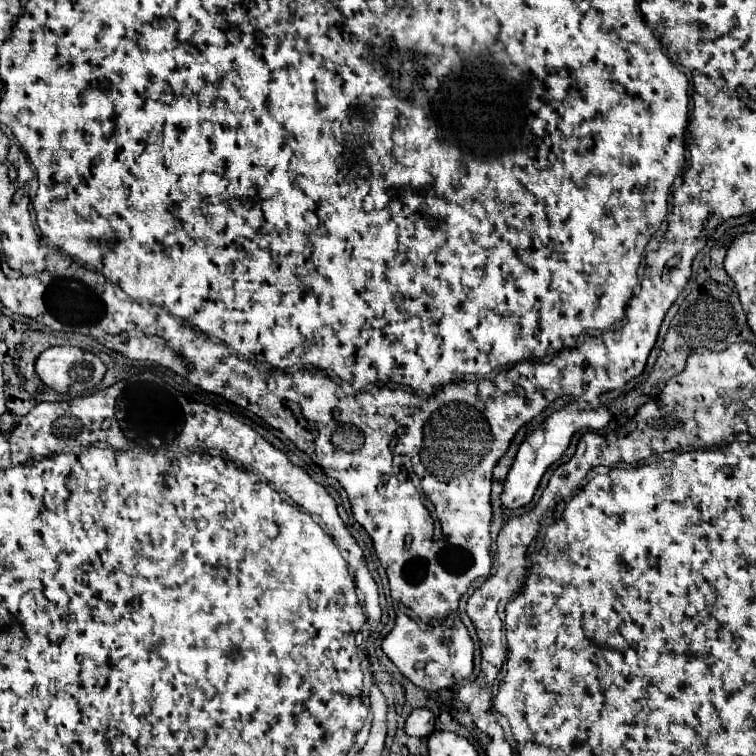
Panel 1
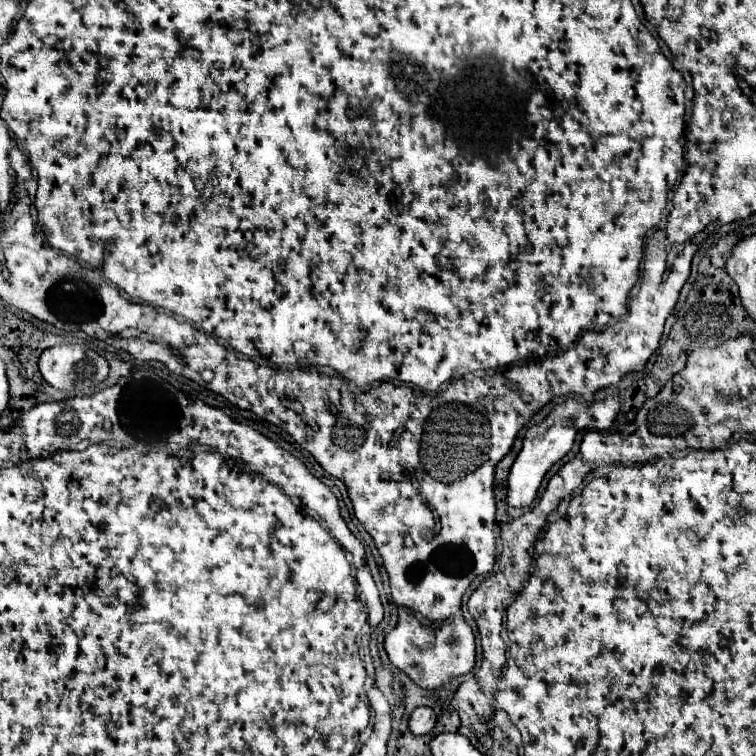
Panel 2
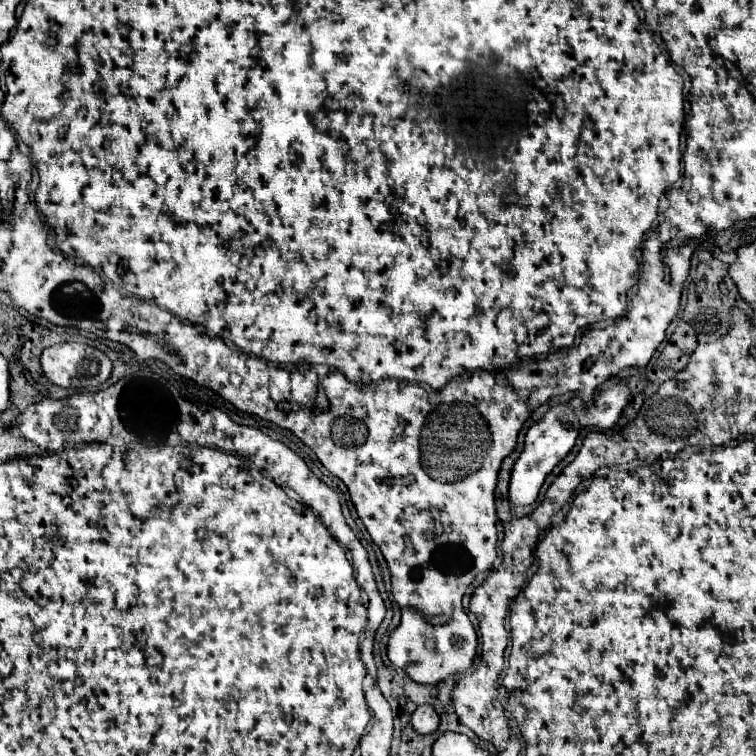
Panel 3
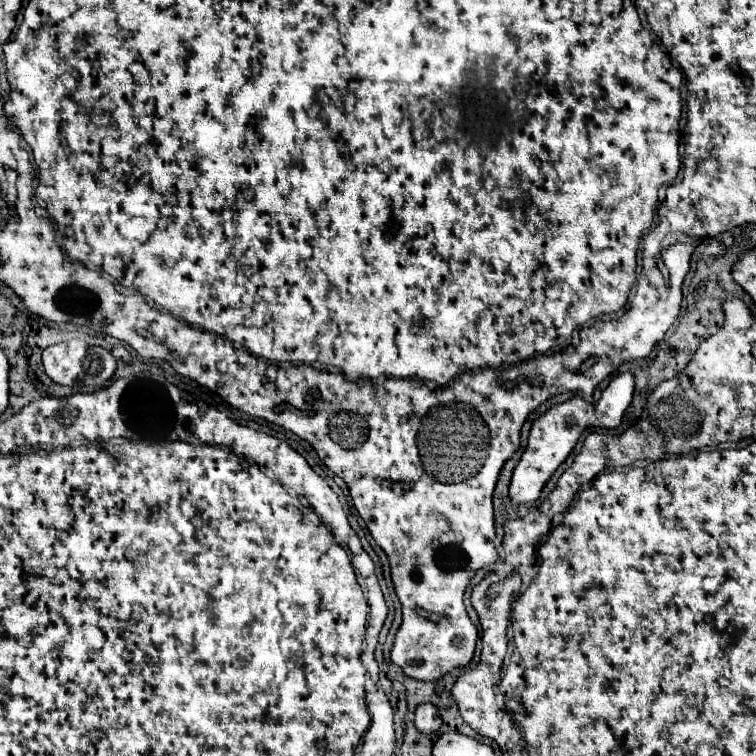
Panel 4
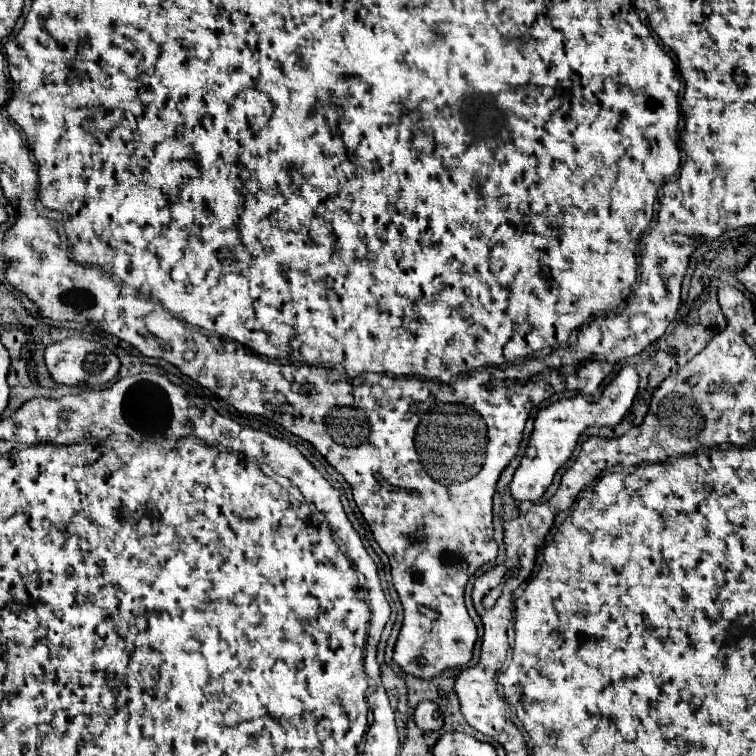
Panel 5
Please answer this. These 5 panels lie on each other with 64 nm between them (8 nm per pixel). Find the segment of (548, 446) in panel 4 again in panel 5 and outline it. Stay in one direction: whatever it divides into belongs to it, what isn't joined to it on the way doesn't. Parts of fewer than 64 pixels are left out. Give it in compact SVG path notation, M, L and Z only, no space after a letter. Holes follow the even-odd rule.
M624 366L616 374L616 378L604 388L604 392L597 402L588 402L582 396L574 396L574 398L564 398L564 400L552 402L550 406L542 408L534 420L534 432L530 436L526 454L512 478L512 484L510 484L512 496L520 502L522 500L530 500L530 502L540 500L542 494L546 492L546 488L552 484L558 468L564 466L568 462L568 458L572 456L578 436L589 427L614 427L621 422L636 398L638 384L640 384L638 370L634 366Z

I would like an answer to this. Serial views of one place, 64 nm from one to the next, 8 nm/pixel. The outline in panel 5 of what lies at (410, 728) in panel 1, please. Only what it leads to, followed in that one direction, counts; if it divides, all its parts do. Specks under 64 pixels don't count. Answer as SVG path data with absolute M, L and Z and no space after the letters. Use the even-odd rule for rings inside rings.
M424 700L416 706L414 710L414 720L418 724L420 730L428 732L428 730L440 730L442 724L444 724L444 716L440 714L436 702L430 702L430 700Z

